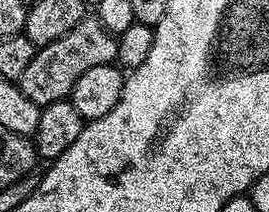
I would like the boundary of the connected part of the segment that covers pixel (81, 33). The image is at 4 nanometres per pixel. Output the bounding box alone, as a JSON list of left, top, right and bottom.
[16,16,118,107]

